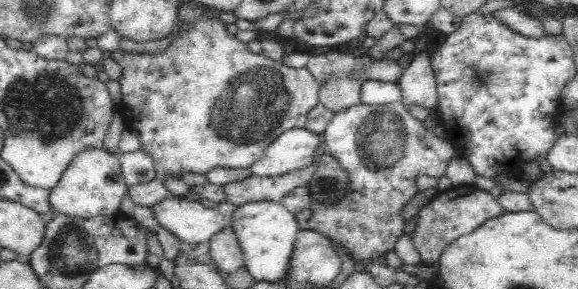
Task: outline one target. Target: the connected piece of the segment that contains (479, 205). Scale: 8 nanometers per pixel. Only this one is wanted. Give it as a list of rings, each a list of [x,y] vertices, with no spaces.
[[[474,185],[454,186],[438,192],[422,208],[420,208],[415,220],[415,229],[409,236],[420,254],[422,263],[438,263],[444,249],[460,236],[464,236],[484,224],[485,220],[494,218],[504,213],[496,197],[484,189]]]

